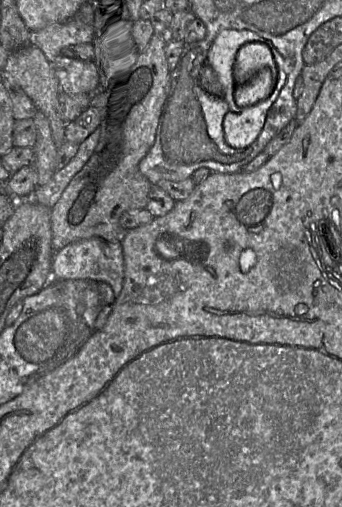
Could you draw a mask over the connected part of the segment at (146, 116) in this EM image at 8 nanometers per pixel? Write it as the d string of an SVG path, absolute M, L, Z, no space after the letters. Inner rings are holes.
M154 34L148 48L138 54L134 65L114 85L93 93L93 106L98 110L102 133L87 163L71 179L51 209L54 251L92 237L121 238L122 215L146 208L152 184L140 172L139 163L155 143L170 90L171 71L165 55L168 41L167 36Z

